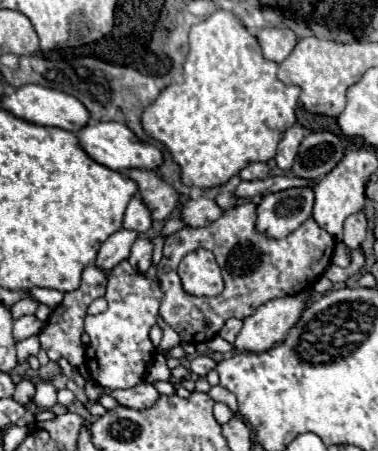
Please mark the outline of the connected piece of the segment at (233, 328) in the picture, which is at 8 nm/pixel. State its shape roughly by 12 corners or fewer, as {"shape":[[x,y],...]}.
{"shape":[[239,318],[227,320],[219,336],[227,342],[235,342],[243,328]]}

